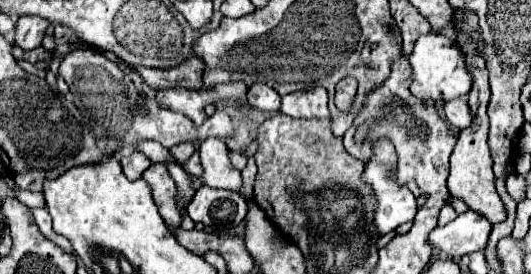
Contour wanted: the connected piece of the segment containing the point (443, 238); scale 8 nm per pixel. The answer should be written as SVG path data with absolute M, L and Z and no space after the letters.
M466 210L446 226L438 226L430 232L430 244L442 250L448 258L462 258L464 254L482 252L488 244L492 224L478 216L478 212Z

